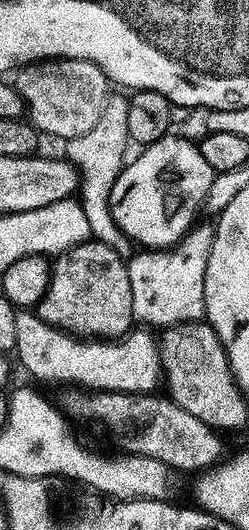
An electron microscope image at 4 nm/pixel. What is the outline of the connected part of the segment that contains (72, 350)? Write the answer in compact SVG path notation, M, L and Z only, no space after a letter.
M22 311L19 312L16 319L16 358L35 377L38 381L43 381L46 385L72 385L68 387L77 387L82 391L89 391L93 393L126 393L126 394L157 394L158 384L162 385L164 381L163 368L162 368L162 351L160 348L159 338L153 332L142 331L146 333L138 333L139 331L131 331L121 339L117 341L103 341L101 339L79 339L77 337L70 336L69 333L64 333L60 329L53 329L48 323L44 323L42 318L38 316L34 311Z

